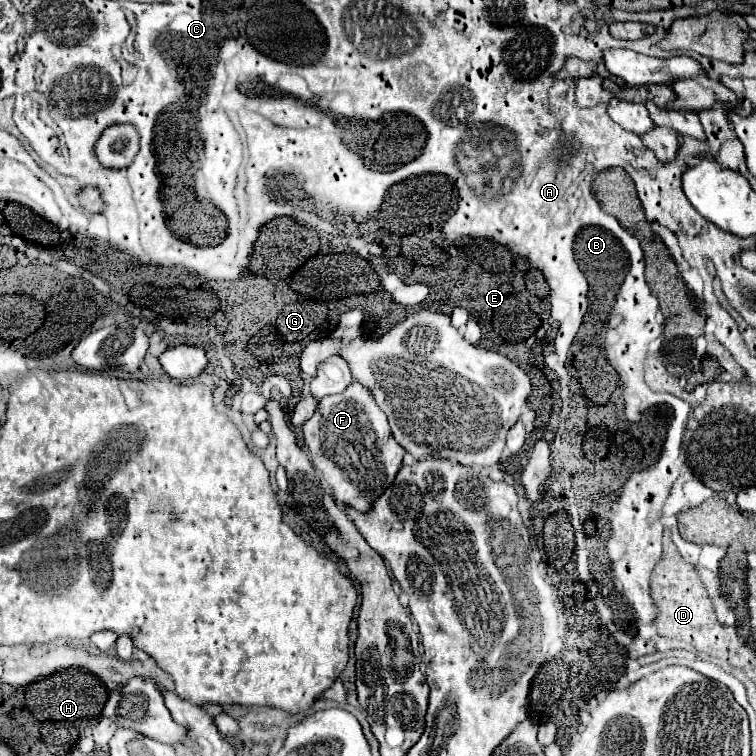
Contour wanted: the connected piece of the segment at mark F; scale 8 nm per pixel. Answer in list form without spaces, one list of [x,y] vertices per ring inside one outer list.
[[[351,384],[341,394],[325,396],[315,414],[301,428],[313,466],[323,474],[339,504],[349,504],[367,512],[393,482],[405,450],[391,438],[387,416],[377,408],[373,396],[359,384]]]

